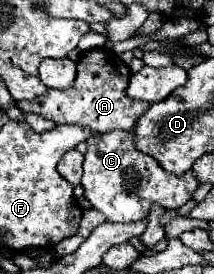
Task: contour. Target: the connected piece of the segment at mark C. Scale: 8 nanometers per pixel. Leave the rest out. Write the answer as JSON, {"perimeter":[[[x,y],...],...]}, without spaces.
{"perimeter":[[[110,131],[96,133],[86,141],[88,149],[84,153],[84,175],[82,187],[84,195],[90,199],[94,209],[106,215],[112,223],[132,223],[140,221],[150,213],[152,205],[160,205],[164,209],[182,207],[182,199],[190,199],[198,187],[198,179],[194,171],[186,171],[184,175],[172,175],[164,171],[154,157],[148,157],[136,149],[132,131]]]}

